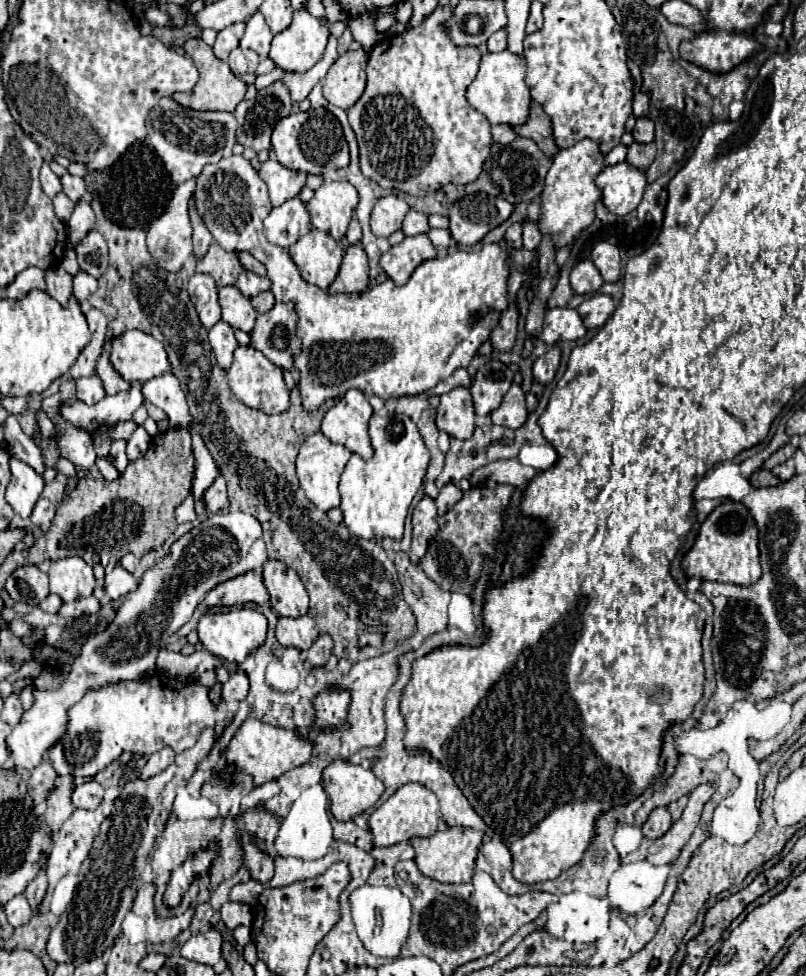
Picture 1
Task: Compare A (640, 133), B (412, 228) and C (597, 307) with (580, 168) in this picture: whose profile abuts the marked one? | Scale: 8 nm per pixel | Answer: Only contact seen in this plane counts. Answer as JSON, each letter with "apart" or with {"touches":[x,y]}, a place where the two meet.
{"A":"apart","B":"apart","C":"apart"}

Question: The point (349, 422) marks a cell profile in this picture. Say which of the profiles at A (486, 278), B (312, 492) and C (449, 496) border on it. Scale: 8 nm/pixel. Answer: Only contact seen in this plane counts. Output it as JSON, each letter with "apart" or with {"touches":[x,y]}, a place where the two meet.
{"A":{"touches":[353,388]},"B":{"touches":[336,442]},"C":"apart"}

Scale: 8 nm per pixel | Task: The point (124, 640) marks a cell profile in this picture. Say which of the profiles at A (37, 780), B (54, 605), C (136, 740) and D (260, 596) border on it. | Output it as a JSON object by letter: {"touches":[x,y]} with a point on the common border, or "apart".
{"A":{"touches":[39,764]},"B":"apart","C":{"touches":[83,696]},"D":{"touches":[227,581]}}

